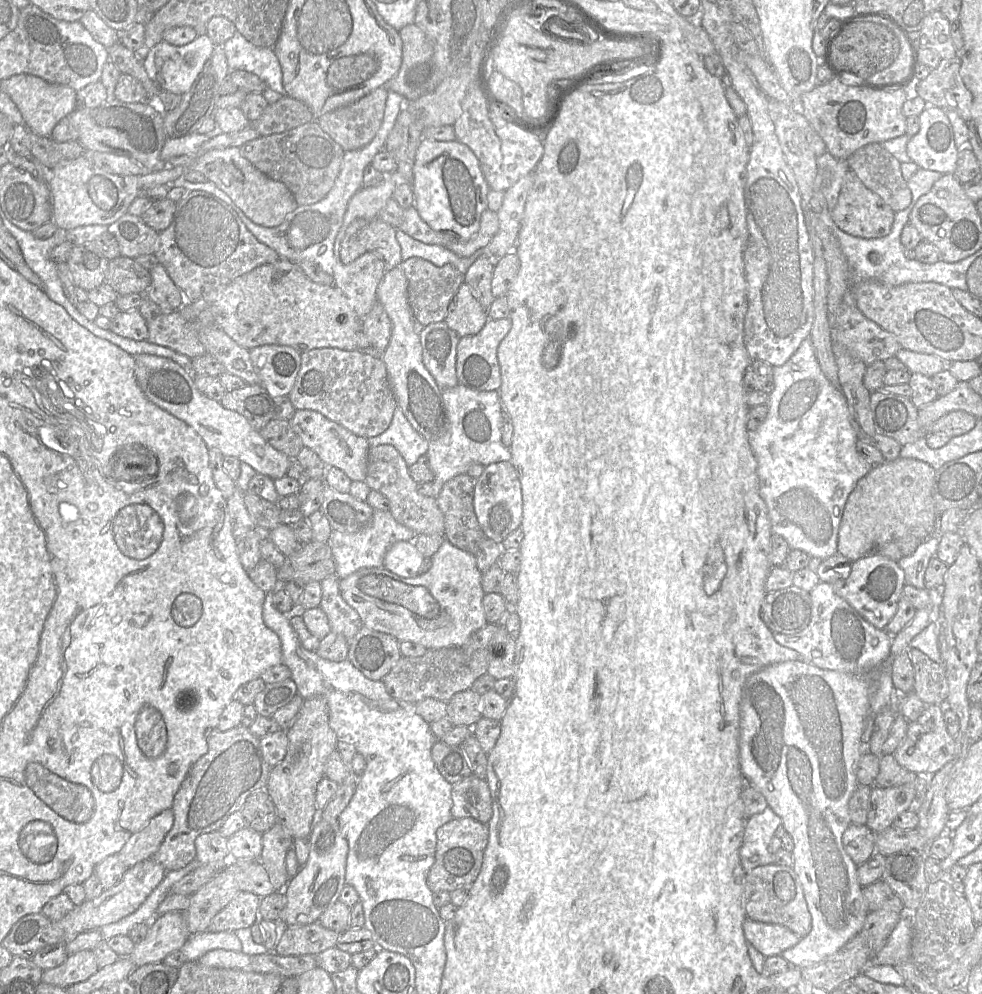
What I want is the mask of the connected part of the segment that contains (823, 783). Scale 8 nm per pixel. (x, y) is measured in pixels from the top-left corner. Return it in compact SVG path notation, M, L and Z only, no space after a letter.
M793 660L766 666L751 674L744 684L740 706L739 733L739 761L741 771L747 784L754 786L764 795L768 806L782 819L784 829L794 841L794 848L791 852L793 855L792 868L801 882L807 907L811 915L810 932L801 938L794 947L781 953L781 956L791 967L799 969L811 967L835 954L861 932L869 913L868 904L863 895L863 887L857 880L858 866L846 853L842 836L851 824L848 803L856 787L859 785L856 777L856 769L861 758L862 734L865 730L866 719L869 717L871 686L879 671L880 669L876 669L866 674L849 674L835 670L821 669L803 660Z

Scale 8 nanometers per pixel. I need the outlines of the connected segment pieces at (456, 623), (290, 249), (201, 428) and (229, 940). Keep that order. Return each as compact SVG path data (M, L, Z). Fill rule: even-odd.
M448 540L442 543L430 560L430 569L413 578L398 576L384 567L361 568L340 579L341 595L359 614L363 625L390 634L399 642L413 642L427 649L460 647L487 624L482 604L485 595L481 586L482 572L477 567L475 555L461 550Z
M388 90L382 124L373 140L361 149L344 152L340 172L333 187L323 199L314 204L297 206L297 208L288 213L283 222L276 227L265 227L251 221L242 210L234 204L230 197L216 187L211 181L192 183L185 180L182 176L176 179L172 185L184 187L187 191L202 190L213 194L230 206L246 228L260 242L272 248L279 255L280 259L287 259L295 263L308 260L317 264L324 272L332 275L334 266L333 245L335 237L342 225L348 203L352 196L363 187L364 168L371 164L374 156L378 152L384 149L386 139L405 102L406 100L403 96Z
M139 354L135 357L135 377L145 396L154 404L184 421L192 427L203 439L208 449L216 449L224 456L233 456L241 462L250 465L258 474L269 476L273 480L286 475L292 460L285 454L274 449L254 429L249 421L234 410L224 408L219 401L202 394L195 385L193 373L186 367L179 365L171 359L149 354Z
M204 931L191 935L181 948L187 961L197 962L204 954L214 949L241 952L242 943L234 932Z

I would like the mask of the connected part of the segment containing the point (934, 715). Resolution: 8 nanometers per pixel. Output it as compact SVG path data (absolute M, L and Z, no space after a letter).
M928 705L916 721L909 722L904 740L892 754L901 767L919 776L930 776L953 759L955 740L947 731L943 711L943 705Z

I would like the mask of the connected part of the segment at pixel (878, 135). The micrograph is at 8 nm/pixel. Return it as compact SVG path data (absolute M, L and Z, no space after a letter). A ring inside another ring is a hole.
M833 78L830 82L816 86L804 93L799 99L799 110L807 119L814 131L821 137L827 151L838 159L847 159L859 148L871 144L882 144L885 141L906 134L906 117L902 113L905 101L911 96L910 90L872 91L857 86L848 86L841 82L841 78Z

